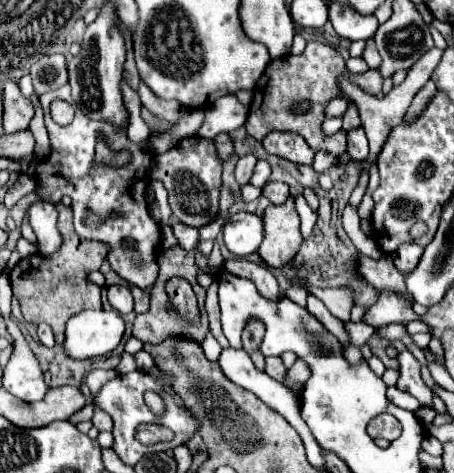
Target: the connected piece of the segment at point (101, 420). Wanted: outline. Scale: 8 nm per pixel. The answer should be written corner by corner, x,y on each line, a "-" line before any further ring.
95,409
95,415
93,415
93,425
99,429
99,431
111,431
113,429
113,421
107,413
103,413
101,409

